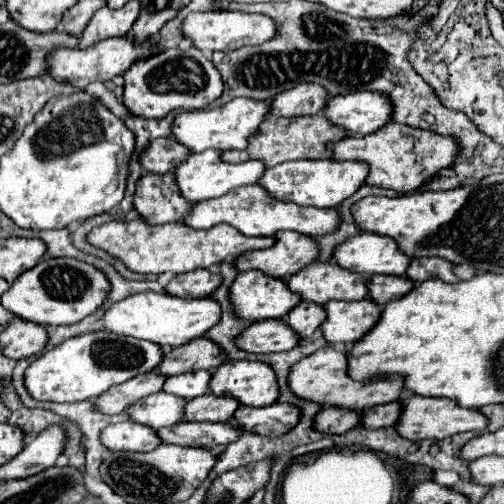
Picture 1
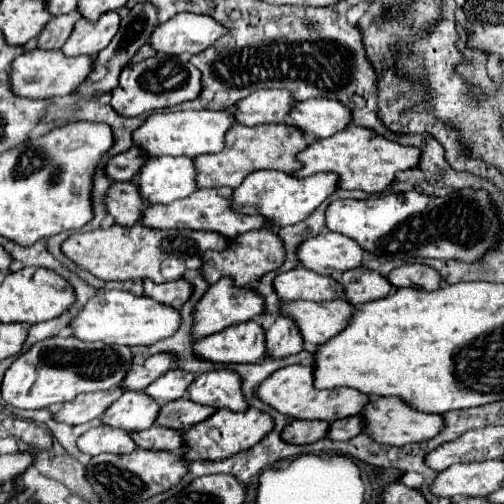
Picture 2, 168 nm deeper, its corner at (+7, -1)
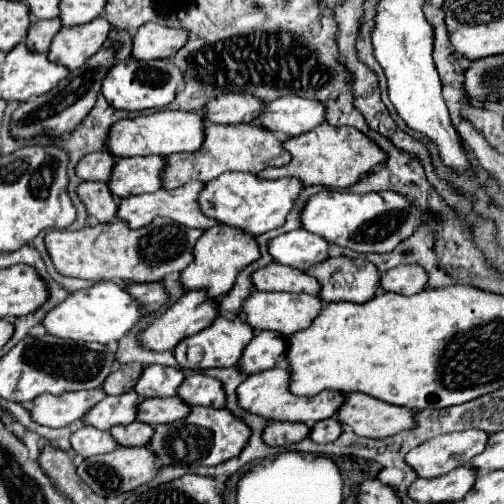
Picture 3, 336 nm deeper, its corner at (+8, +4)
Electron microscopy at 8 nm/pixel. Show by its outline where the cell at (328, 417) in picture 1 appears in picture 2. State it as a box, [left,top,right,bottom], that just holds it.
[281,420,329,444]

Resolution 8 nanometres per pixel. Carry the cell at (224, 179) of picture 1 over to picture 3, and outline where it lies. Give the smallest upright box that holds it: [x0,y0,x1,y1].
[108,155,168,199]

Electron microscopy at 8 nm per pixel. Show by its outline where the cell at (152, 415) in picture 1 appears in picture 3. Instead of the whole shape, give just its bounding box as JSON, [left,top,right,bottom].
[84,389,144,431]

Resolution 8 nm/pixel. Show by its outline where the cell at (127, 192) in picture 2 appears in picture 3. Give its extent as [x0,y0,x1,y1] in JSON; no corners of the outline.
[78,181,118,223]

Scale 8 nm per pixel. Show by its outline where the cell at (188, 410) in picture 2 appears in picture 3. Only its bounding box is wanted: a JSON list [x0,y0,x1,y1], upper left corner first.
[138,395,190,425]

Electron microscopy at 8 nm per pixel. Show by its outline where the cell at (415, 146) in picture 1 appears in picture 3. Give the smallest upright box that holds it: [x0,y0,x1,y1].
[258,123,388,189]

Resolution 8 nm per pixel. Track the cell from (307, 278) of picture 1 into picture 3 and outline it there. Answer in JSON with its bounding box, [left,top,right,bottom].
[252,263,320,295]

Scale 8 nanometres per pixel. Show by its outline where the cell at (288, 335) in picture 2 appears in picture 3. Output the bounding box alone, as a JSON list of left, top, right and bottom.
[240,331,286,373]

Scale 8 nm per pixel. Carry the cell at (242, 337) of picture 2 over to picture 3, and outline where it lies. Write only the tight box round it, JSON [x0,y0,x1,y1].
[174,317,254,369]

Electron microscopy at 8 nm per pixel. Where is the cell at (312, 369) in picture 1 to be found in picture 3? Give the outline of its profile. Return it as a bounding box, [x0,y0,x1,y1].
[238,369,344,427]

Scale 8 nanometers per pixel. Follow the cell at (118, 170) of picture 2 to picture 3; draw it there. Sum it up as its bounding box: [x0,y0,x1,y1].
[76,151,116,183]

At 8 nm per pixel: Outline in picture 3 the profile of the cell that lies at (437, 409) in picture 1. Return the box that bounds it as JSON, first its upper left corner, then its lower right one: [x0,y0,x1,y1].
[338,393,416,439]

